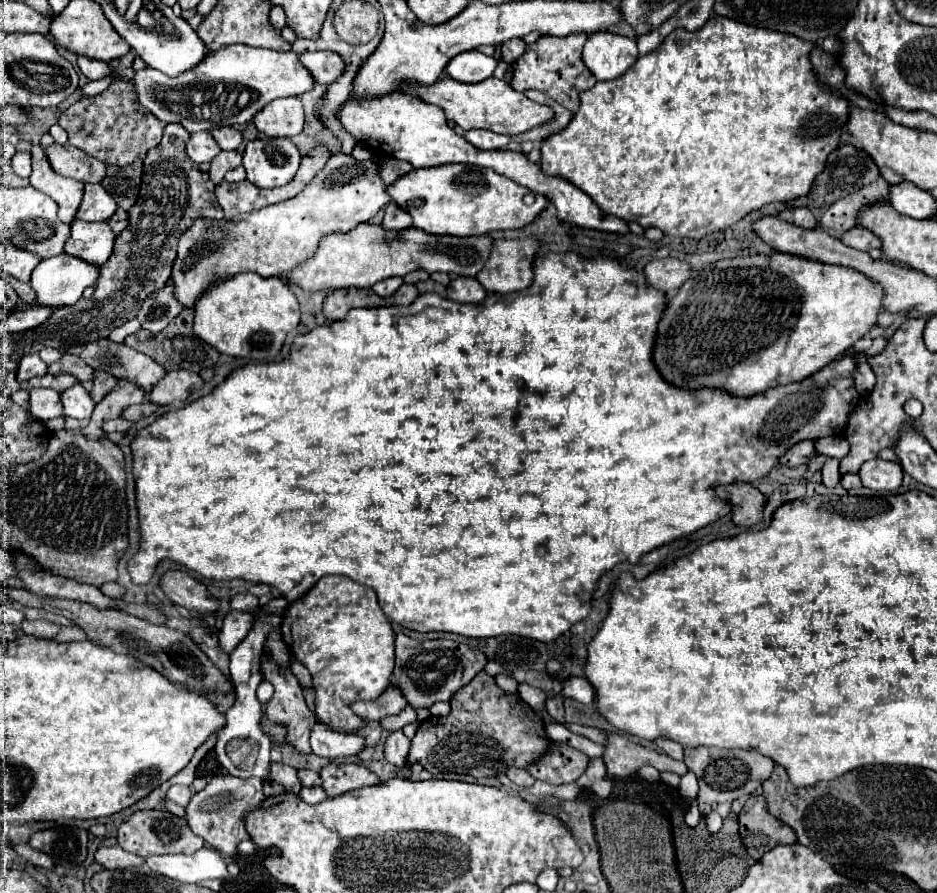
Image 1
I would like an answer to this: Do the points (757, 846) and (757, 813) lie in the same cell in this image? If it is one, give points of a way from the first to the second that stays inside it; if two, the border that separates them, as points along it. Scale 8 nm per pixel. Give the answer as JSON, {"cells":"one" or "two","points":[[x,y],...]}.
{"cells":"one","points":[[756,830]]}

